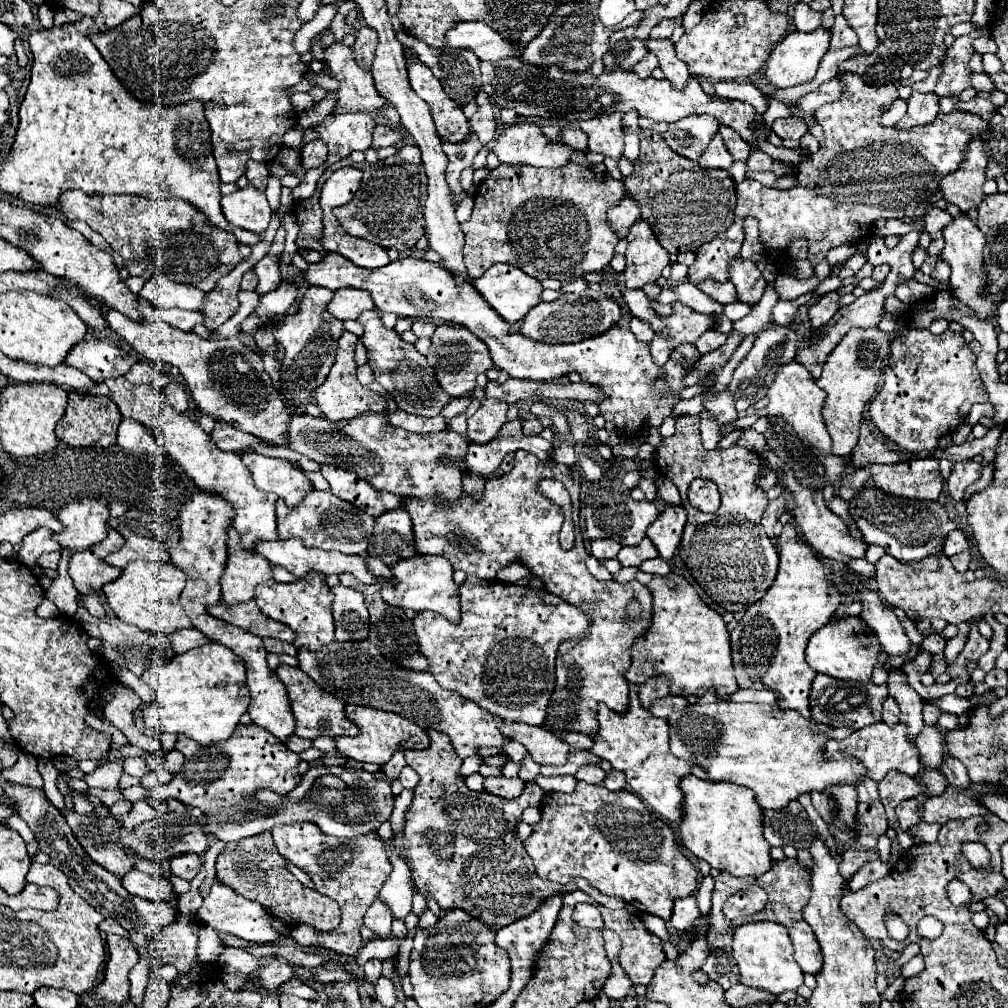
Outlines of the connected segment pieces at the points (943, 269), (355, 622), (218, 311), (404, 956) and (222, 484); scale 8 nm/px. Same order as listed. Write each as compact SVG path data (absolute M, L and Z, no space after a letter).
M939 260L935 270L931 272L931 278L935 278L939 284L947 284L947 280L949 280L949 266L943 260Z
M335 586L331 588L335 594L333 600L333 618L335 618L335 640L337 642L361 642L369 634L369 614L363 600L363 594Z
M279 212L271 214L271 224L269 230L265 230L265 234L261 234L261 242L257 242L257 246L253 246L253 252L249 258L245 258L241 264L237 264L237 268L233 268L225 278L221 278L221 282L207 294L207 304L205 304L205 326L215 330L217 326L221 326L223 322L227 322L239 308L239 300L237 300L237 292L239 292L239 282L243 278L243 274L247 270L251 270L267 252L269 246L275 238L275 232L279 230Z
M409 936L409 938L405 938L405 940L401 942L399 954L397 954L397 970L399 970L399 974L401 974L401 976L403 976L403 974L407 974L407 970L409 970L409 954L411 954L411 946L413 946L411 936Z
M121 376L115 380L107 380L107 386L111 390L111 400L119 406L123 416L135 418L137 422L151 428L155 432L157 440L167 450L167 454L195 480L195 484L201 490L211 492L211 494L227 500L233 506L235 516L233 516L231 526L239 532L241 546L247 552L255 554L255 542L259 542L259 540L279 540L277 522L275 522L277 496L265 494L253 486L251 474L249 474L247 466L241 462L239 454L223 452L197 422L193 422L185 414L179 414L177 410L173 410L165 398L165 392L155 392L153 384L133 386L125 380L125 376Z

